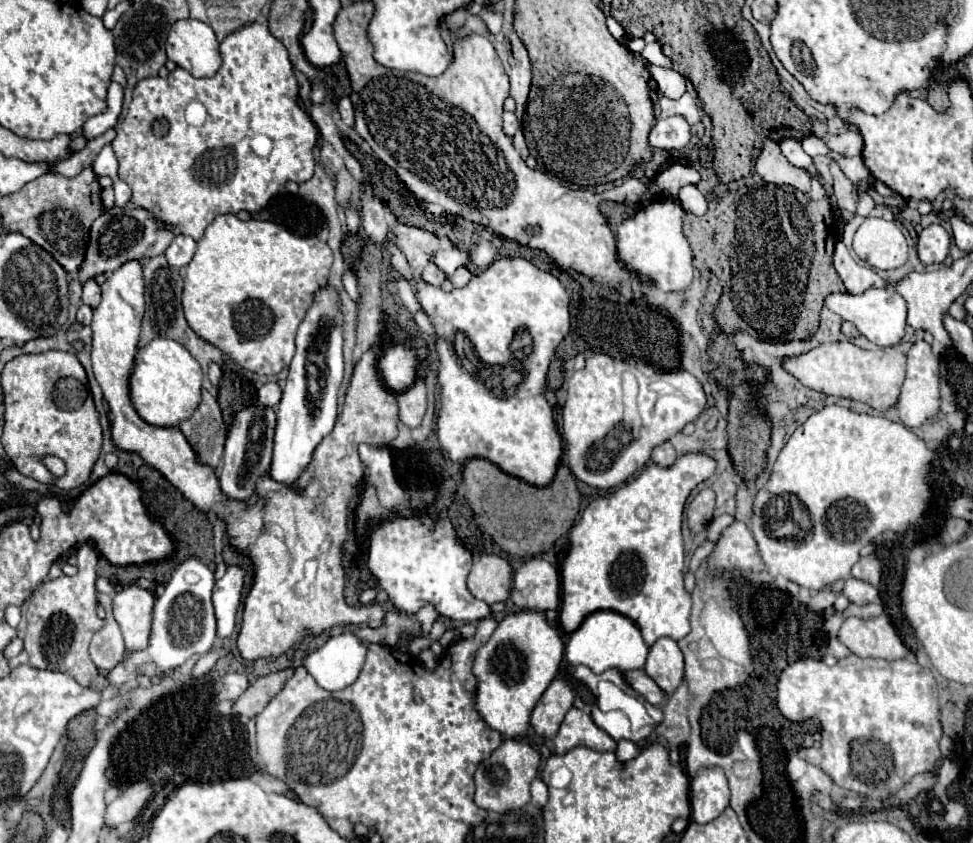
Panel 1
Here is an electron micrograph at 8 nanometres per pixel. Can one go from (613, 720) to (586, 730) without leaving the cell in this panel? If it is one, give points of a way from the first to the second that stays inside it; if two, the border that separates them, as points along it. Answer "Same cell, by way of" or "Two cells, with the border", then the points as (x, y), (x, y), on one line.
Two cells, with the border (589, 711), (593, 722), (601, 730), (607, 732), (613, 740), (618, 741)

